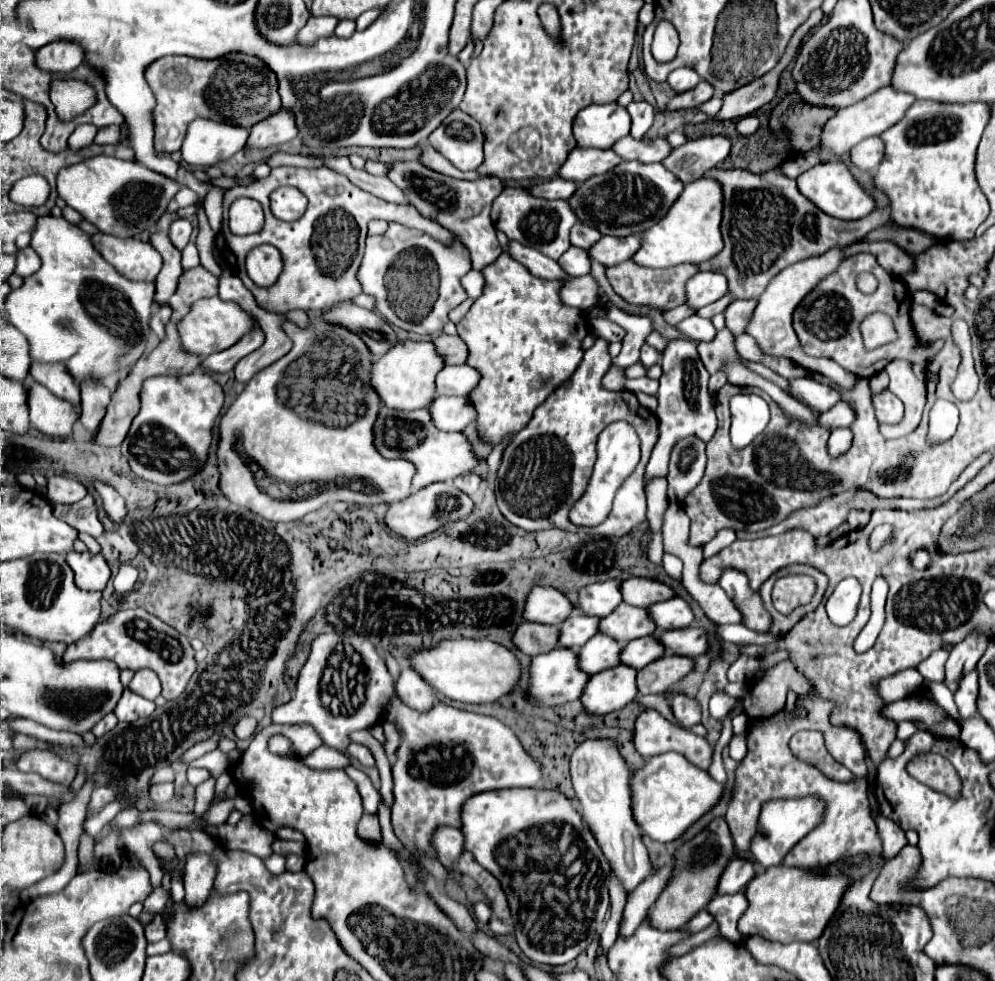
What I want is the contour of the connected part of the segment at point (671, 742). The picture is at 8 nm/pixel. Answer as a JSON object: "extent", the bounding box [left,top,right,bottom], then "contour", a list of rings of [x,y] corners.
{"extent":[633,709,713,769],"contour":[[[645,709],[635,719],[633,741],[635,749],[645,759],[667,751],[677,751],[701,769],[709,769],[713,759],[713,747],[707,739],[701,739],[691,731],[671,725],[655,709]]]}

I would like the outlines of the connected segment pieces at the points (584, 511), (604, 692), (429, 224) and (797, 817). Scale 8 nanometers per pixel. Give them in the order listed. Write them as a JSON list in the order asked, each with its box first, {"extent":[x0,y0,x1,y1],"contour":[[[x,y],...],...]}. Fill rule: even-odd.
[{"extent":[569,421,639,527],"contour":[[[618,421],[607,426],[598,437],[597,463],[591,481],[585,493],[573,503],[569,511],[569,519],[575,521],[575,525],[587,525],[587,527],[599,525],[609,515],[619,485],[623,483],[625,477],[629,477],[629,473],[633,473],[637,463],[639,463],[639,437],[635,429],[627,421]]]},{"extent":[579,665,637,715],"contour":[[[615,665],[589,677],[579,701],[589,715],[607,715],[631,703],[637,695],[635,669]]]},{"extent":[215,167,453,311],"contour":[[[275,167],[265,179],[257,179],[249,185],[235,185],[226,189],[223,195],[223,227],[221,233],[215,237],[217,253],[227,269],[231,269],[245,287],[253,293],[259,307],[267,311],[291,311],[291,309],[331,309],[335,303],[349,301],[355,295],[361,293],[361,285],[357,285],[357,269],[361,265],[363,249],[365,249],[365,237],[367,237],[367,223],[371,219],[385,219],[395,221],[411,229],[419,229],[427,235],[431,235],[435,241],[443,245],[453,245],[453,235],[437,225],[435,221],[429,221],[417,213],[411,205],[397,205],[381,201],[363,189],[357,189],[347,177],[341,177],[339,173],[333,173],[327,167],[317,169],[305,169],[305,167]],[[283,185],[291,185],[301,189],[301,193],[307,197],[309,205],[301,219],[287,223],[279,221],[271,209],[269,209],[269,195]],[[239,197],[251,197],[257,199],[263,205],[265,211],[265,225],[259,233],[253,235],[233,235],[227,225],[227,209],[229,205]],[[269,243],[275,245],[283,253],[285,269],[279,277],[279,281],[269,289],[259,289],[245,271],[245,257],[247,253],[261,245]]]},{"extent":[751,795,825,867],"contour":[[[807,795],[799,799],[771,799],[761,805],[759,821],[757,821],[757,833],[751,839],[751,855],[757,863],[763,867],[771,867],[783,861],[785,853],[799,843],[809,831],[813,831],[825,817],[825,801],[819,795]]]}]

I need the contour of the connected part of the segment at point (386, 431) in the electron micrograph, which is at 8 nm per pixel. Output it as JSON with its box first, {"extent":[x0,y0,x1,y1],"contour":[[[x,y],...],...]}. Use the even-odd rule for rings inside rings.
{"extent":[373,407,477,489],"contour":[[[381,407],[377,421],[373,425],[373,443],[375,449],[387,457],[387,459],[397,459],[403,457],[411,461],[417,469],[413,477],[413,487],[421,489],[429,483],[435,481],[451,481],[457,475],[469,473],[477,465],[477,455],[473,453],[469,441],[465,439],[463,433],[445,433],[433,427],[429,421],[427,409],[417,409],[417,411],[395,411]]]}

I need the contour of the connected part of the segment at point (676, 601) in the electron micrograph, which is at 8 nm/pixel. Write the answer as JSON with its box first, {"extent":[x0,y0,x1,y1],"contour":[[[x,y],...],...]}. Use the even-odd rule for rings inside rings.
{"extent":[647,597,693,629],"contour":[[[671,597],[667,601],[649,605],[647,615],[657,625],[657,629],[679,629],[691,625],[693,621],[693,611],[689,603],[679,597]]]}

